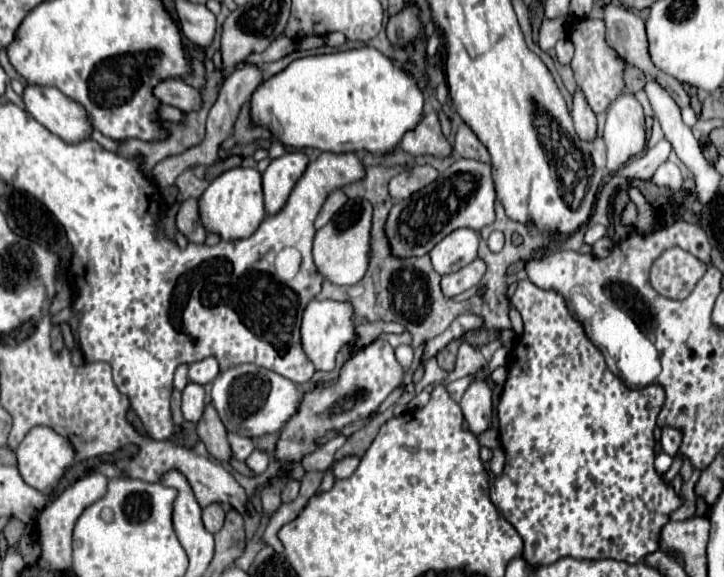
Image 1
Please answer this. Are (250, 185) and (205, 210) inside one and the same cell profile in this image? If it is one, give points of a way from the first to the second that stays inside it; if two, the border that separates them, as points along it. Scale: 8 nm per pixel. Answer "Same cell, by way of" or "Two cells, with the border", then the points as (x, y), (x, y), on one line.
Same cell, by way of (243, 181), (233, 204)

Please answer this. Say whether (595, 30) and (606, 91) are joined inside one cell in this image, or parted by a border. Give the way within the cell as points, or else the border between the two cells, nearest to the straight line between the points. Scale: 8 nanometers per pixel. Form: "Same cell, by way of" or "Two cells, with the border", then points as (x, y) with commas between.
Same cell, by way of (604, 75)

